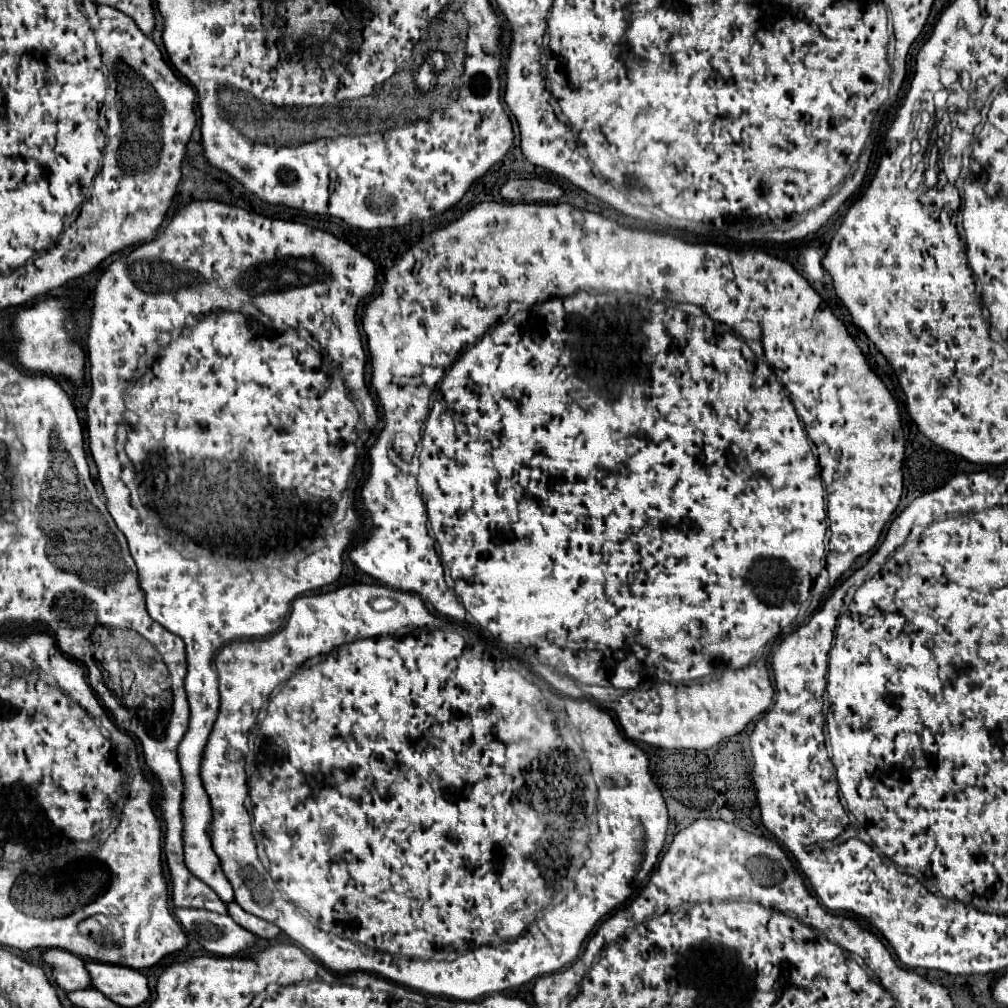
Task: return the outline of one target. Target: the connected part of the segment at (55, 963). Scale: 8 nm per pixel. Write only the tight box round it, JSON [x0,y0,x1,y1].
[42,948,90,992]

